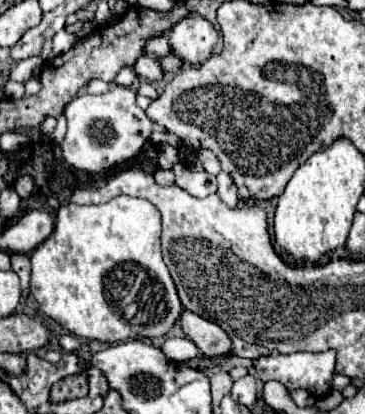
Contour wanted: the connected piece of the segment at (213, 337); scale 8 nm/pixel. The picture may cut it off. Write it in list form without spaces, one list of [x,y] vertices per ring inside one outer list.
[[[182,311],[178,319],[186,337],[208,357],[220,357],[230,353],[230,337],[216,325],[190,311]]]

